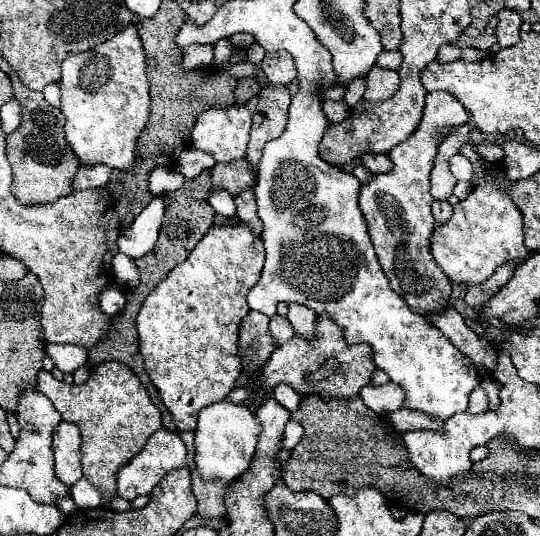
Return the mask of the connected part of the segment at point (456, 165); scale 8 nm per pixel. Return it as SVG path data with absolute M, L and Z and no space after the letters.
M457 153L457 155L453 155L449 159L449 169L455 175L455 179L471 181L471 177L473 177L473 165L471 165L471 161L467 157L463 157L461 153Z

